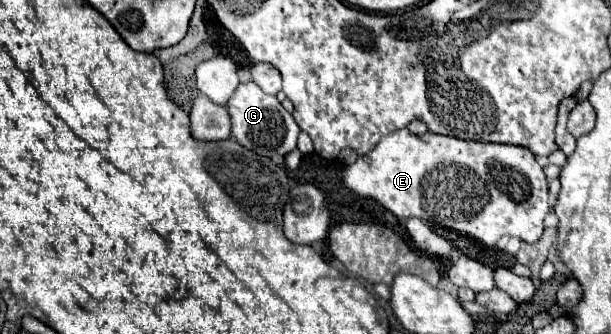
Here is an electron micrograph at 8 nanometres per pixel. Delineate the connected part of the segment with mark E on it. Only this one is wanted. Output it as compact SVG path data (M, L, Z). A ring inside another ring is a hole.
M401 128L383 136L373 150L359 156L353 164L343 166L341 180L357 196L385 206L400 222L410 217L429 220L479 238L487 246L495 246L501 236L515 236L527 244L535 244L545 230L543 220L549 214L549 188L543 168L535 162L531 150L513 144L467 142L433 132L415 136L407 128ZM405 208L409 208L407 216Z

